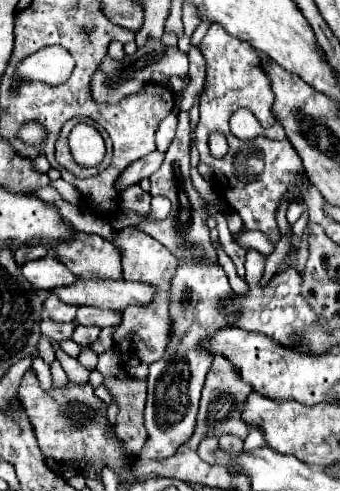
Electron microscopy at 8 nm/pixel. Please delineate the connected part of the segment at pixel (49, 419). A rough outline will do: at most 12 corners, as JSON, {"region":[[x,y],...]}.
{"region":[[89,383],[19,399],[45,457],[99,473],[133,467]]}

